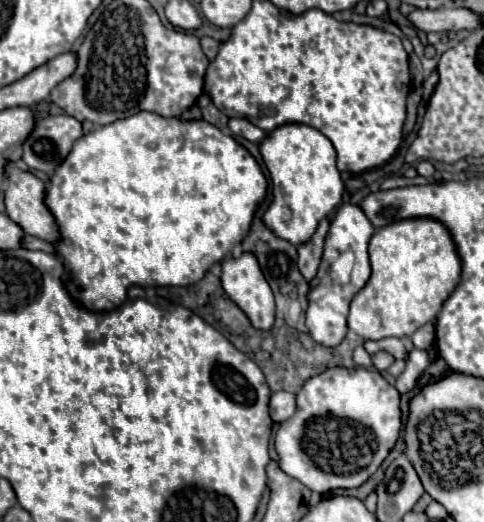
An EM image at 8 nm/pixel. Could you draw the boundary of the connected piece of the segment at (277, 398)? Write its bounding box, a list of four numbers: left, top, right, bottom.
[270,392,296,422]

